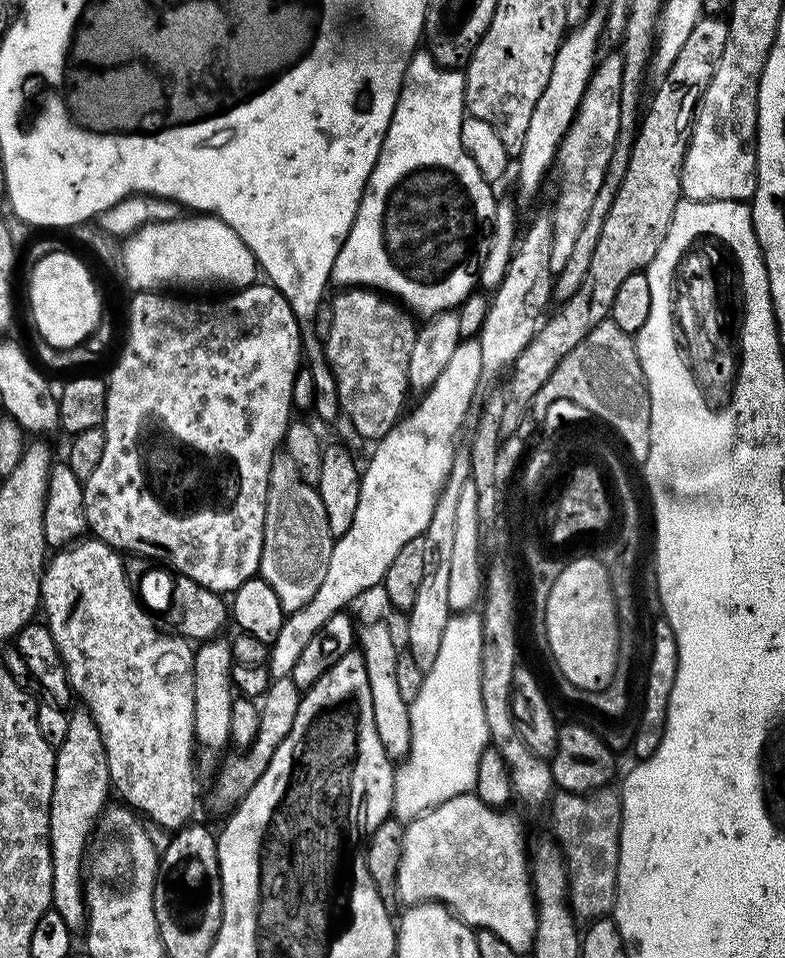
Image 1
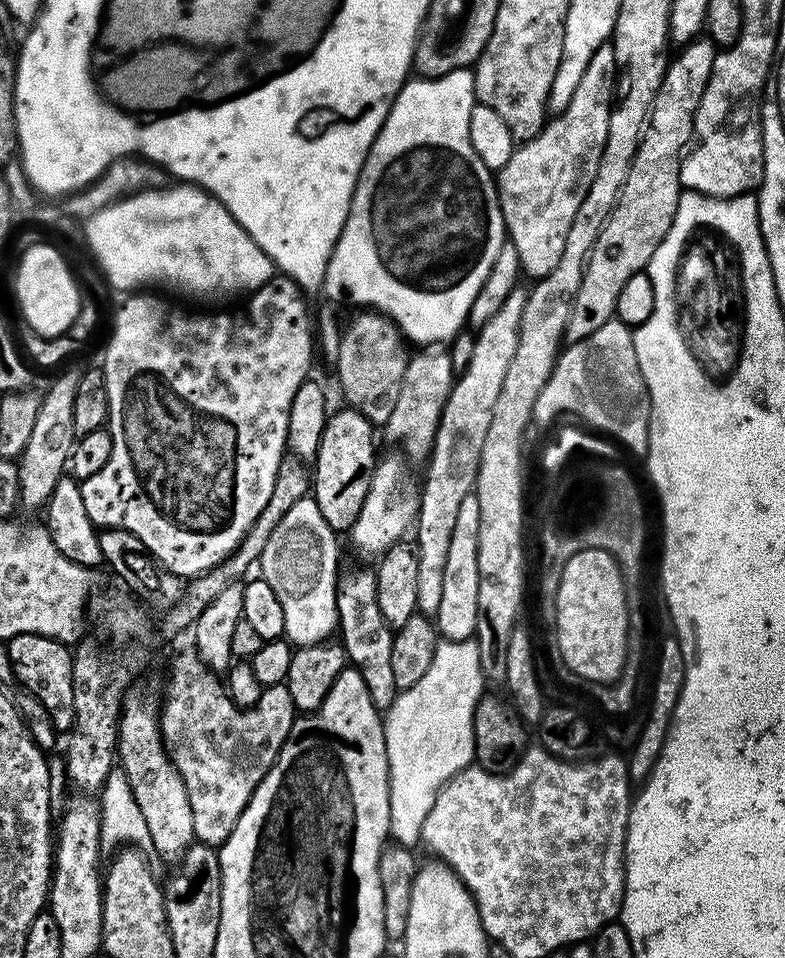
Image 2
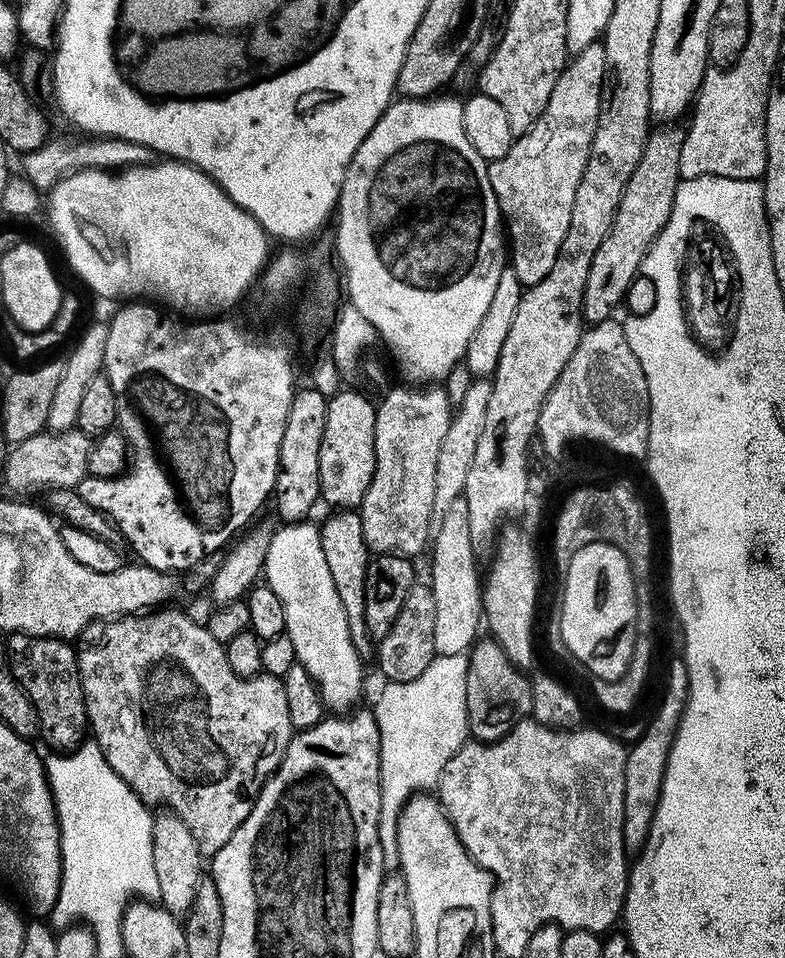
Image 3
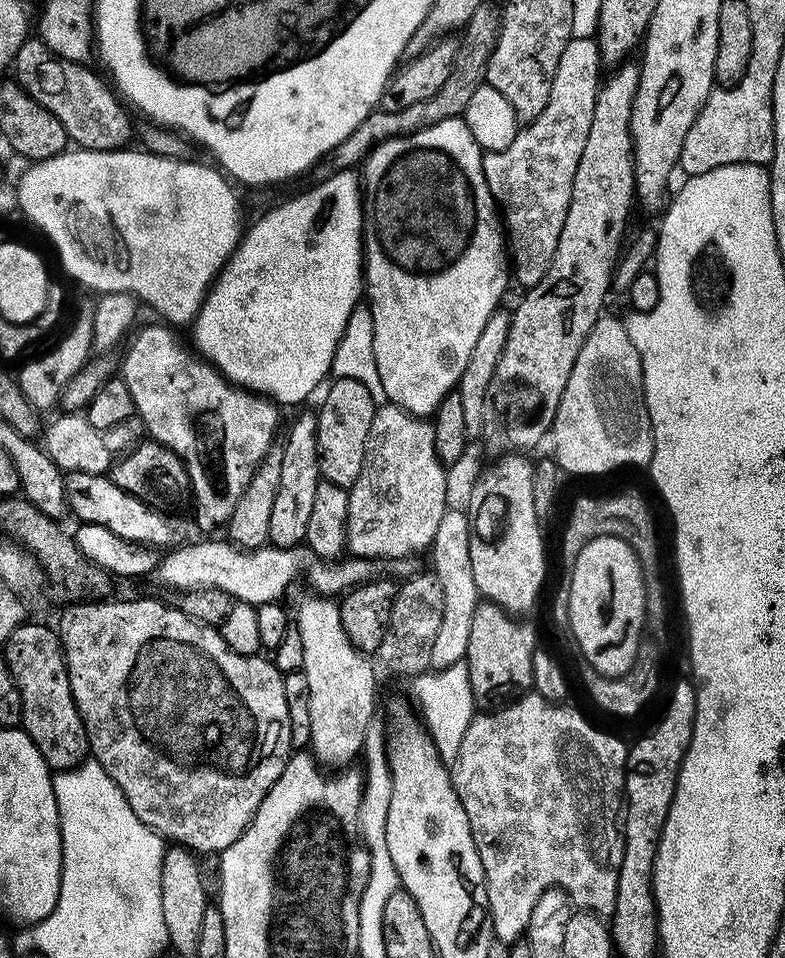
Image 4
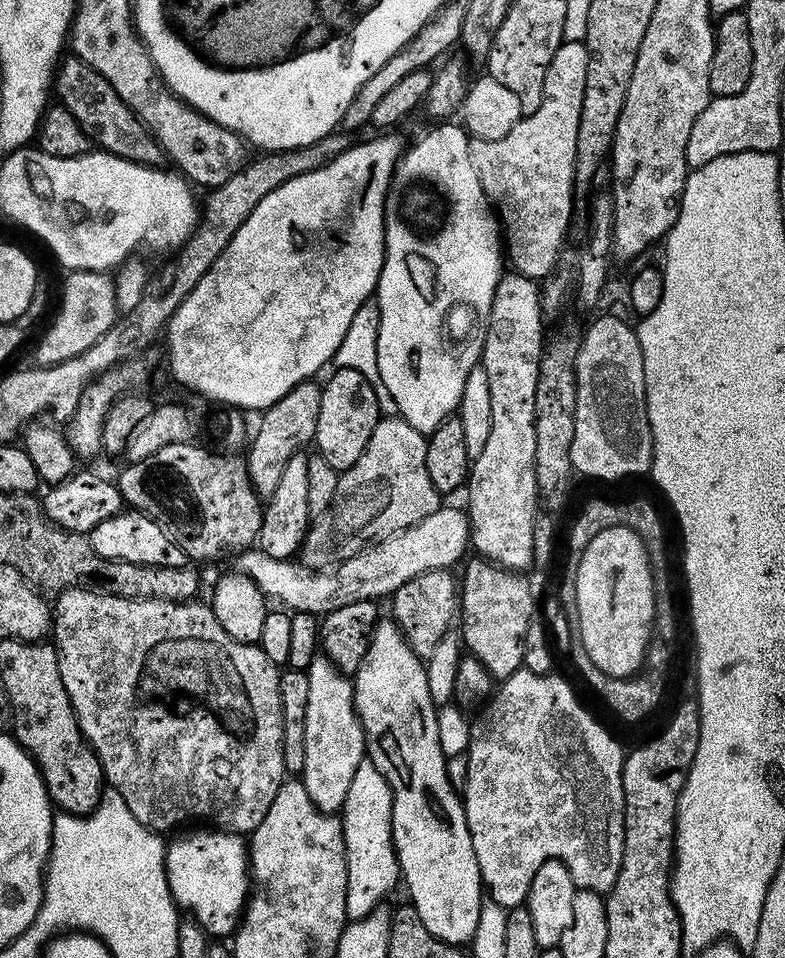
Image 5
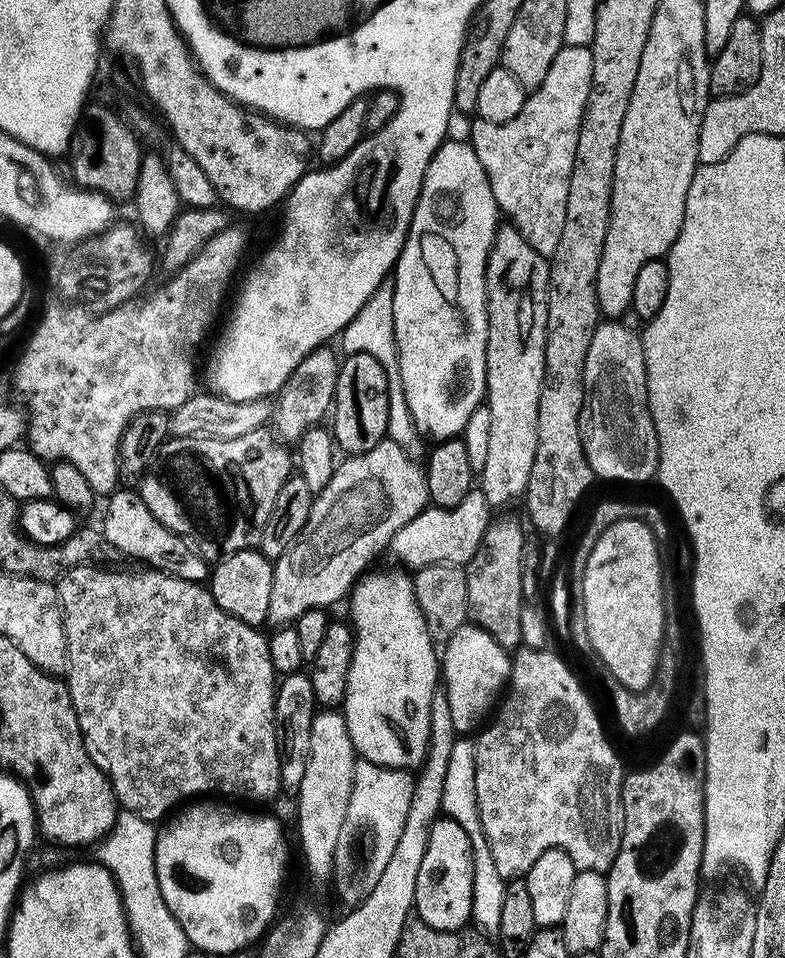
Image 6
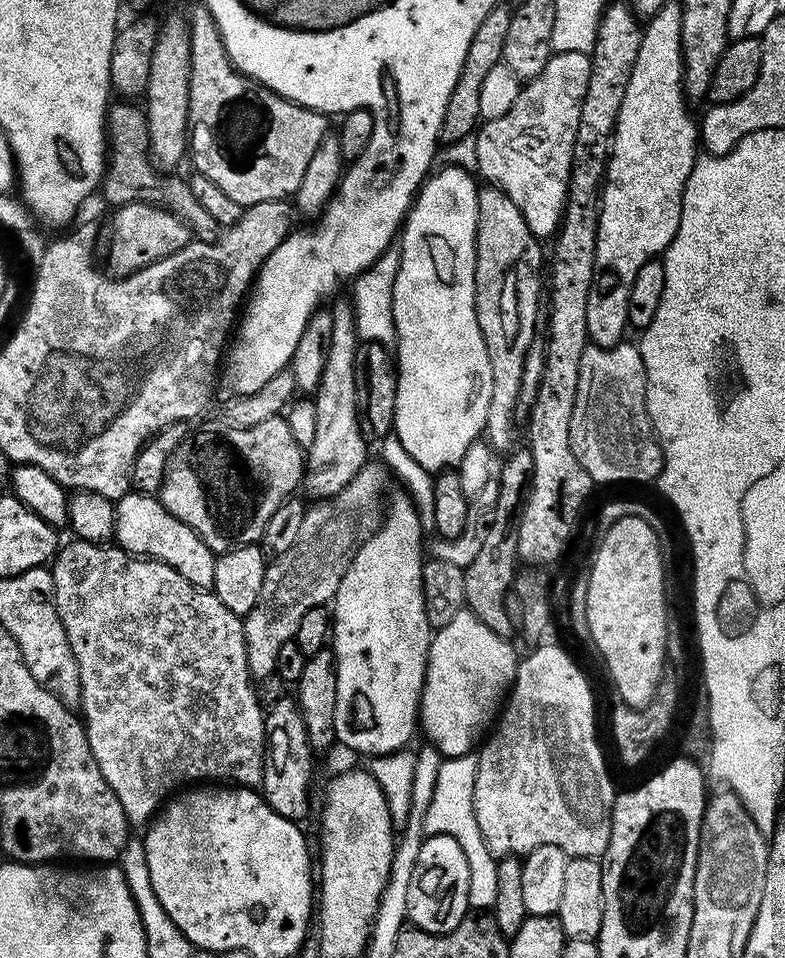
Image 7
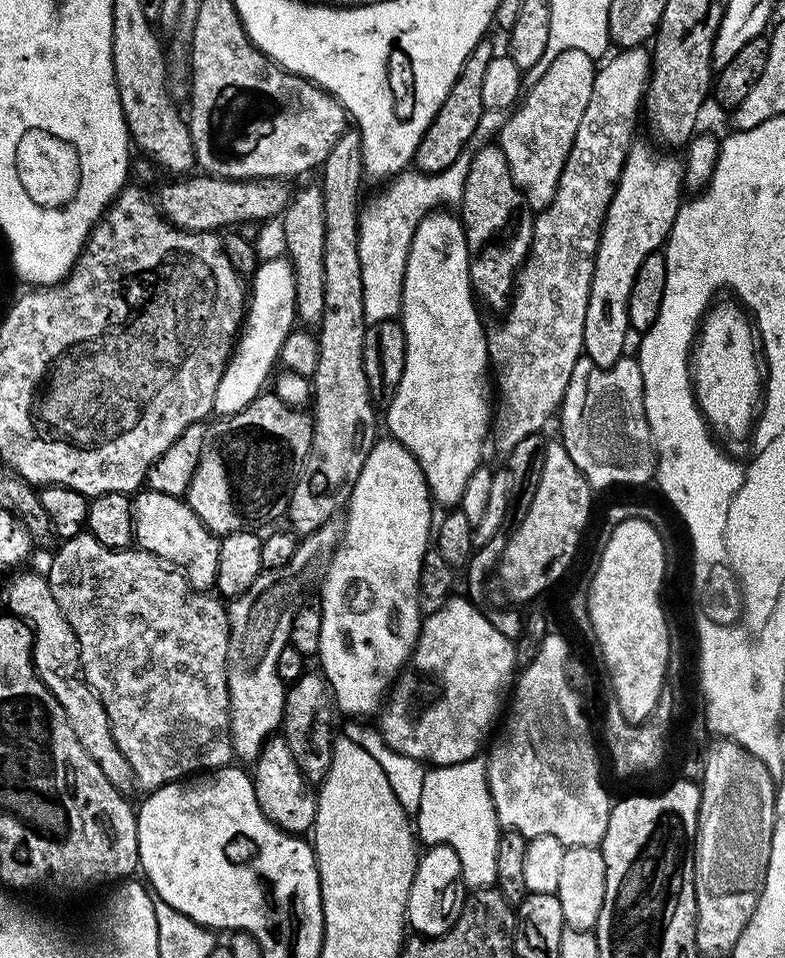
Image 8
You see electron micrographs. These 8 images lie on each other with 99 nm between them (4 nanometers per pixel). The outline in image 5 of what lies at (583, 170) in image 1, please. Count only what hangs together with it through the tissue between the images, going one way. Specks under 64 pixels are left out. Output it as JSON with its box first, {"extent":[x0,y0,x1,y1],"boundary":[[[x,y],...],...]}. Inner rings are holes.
{"extent":[480,40,589,282],"boundary":[[[564,40],[558,46],[546,74],[543,102],[536,112],[521,119],[506,137],[508,156],[512,161],[494,165],[493,173],[484,170],[480,174],[480,181],[491,203],[498,209],[506,233],[507,259],[508,256],[512,259],[517,268],[513,269],[521,277],[532,282],[543,281],[557,267],[562,256],[560,247],[572,220],[576,139],[586,111],[584,91],[589,59],[587,43]]]}

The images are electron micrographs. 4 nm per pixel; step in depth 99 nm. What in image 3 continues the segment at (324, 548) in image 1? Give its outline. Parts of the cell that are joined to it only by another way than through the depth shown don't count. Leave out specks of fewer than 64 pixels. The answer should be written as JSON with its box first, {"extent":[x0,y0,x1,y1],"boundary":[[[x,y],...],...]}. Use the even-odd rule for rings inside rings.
{"extent":[262,522,366,714],"boundary":[[[312,522],[277,527],[272,533],[262,576],[274,594],[278,594],[282,610],[286,610],[284,631],[290,642],[294,642],[296,663],[309,672],[325,709],[336,714],[347,713],[364,688],[366,664],[350,638],[346,610],[342,610],[342,598],[334,590],[334,577],[322,550],[319,527]]]}

